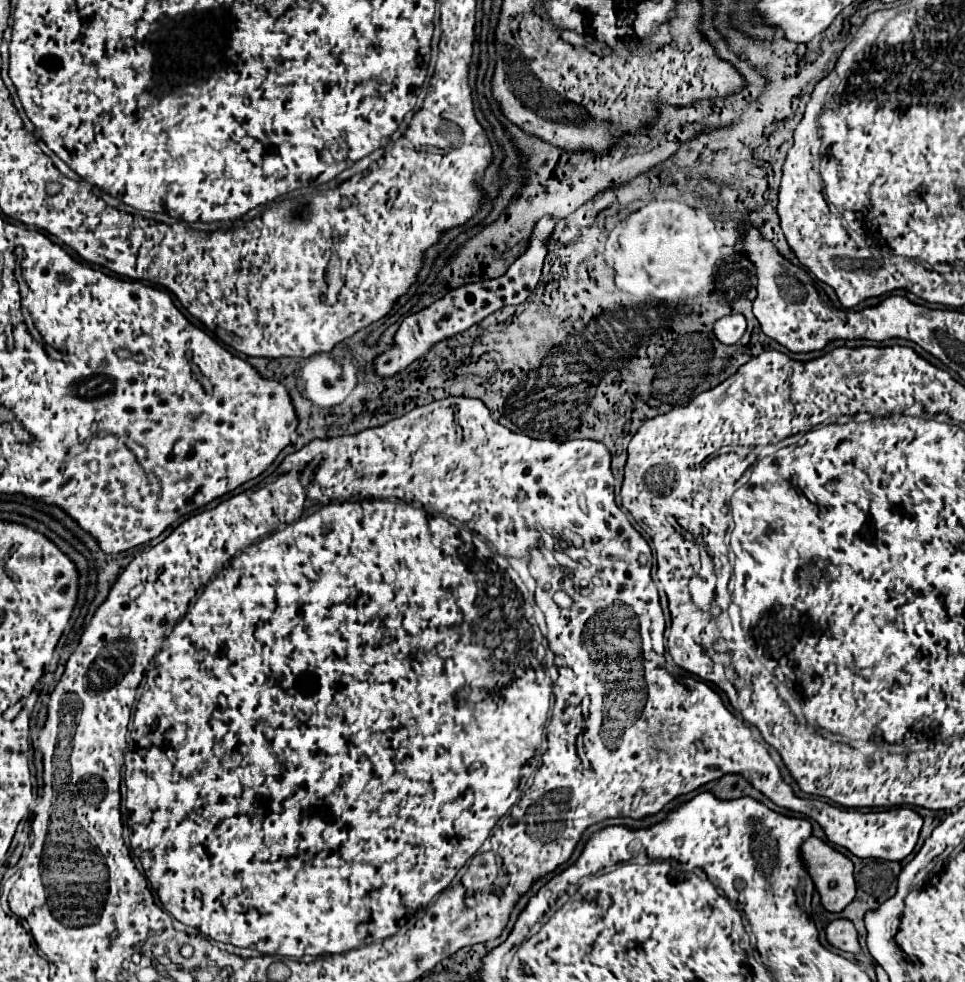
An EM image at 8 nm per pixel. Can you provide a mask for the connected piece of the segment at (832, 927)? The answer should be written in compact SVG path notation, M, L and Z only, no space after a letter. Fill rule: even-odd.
M849 919L831 921L829 927L827 927L827 941L841 951L849 951L849 953L859 953L861 951L857 929Z

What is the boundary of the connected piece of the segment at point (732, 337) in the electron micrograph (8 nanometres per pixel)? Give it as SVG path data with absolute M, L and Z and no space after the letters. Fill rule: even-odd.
M727 315L715 323L715 335L721 343L733 345L743 337L745 327L747 327L747 323L745 323L743 315Z

